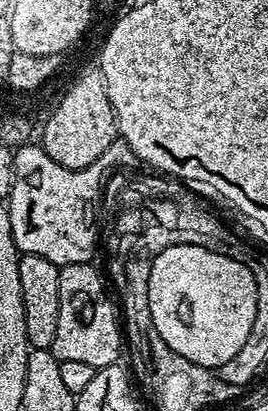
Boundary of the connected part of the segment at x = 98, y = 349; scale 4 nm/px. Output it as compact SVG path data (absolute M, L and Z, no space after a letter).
M75 263L74 265L63 265L60 266L61 274L59 275L59 328L56 329L55 331L55 343L53 344L51 352L55 355L55 359L57 361L63 362L66 361L67 363L88 363L89 366L95 367L96 369L102 369L103 367L107 367L108 365L116 365L118 362L122 360L121 358L121 353L123 357L123 322L122 318L119 316L119 309L118 306L115 304L114 298L111 296L109 298L109 293L107 290L105 290L105 281L103 278L101 278L101 273L99 270L96 269L96 264L90 263L88 265L84 265L83 263Z

